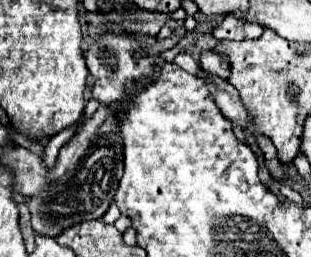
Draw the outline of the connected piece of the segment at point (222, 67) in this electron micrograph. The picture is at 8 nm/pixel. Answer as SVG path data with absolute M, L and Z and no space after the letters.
M210 49L200 53L200 65L202 65L204 71L214 73L214 75L218 75L218 77L222 77L222 79L226 79L228 73L230 73L228 57L224 57L224 55L220 55L220 53L214 53L214 51L210 51Z

